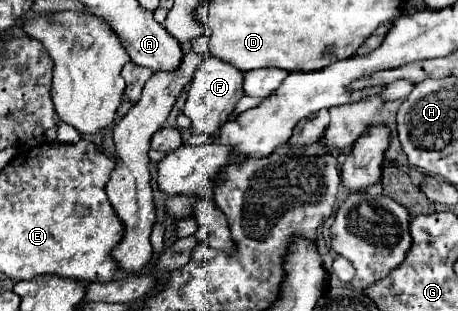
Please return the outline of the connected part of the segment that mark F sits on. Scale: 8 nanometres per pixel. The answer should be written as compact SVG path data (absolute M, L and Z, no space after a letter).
M206 57L204 63L200 65L200 69L196 71L190 91L188 91L188 99L184 105L184 115L190 117L192 121L192 131L198 135L206 135L212 137L222 123L228 121L230 111L234 111L236 103L244 97L242 91L242 81L244 81L244 73L234 69L232 65L218 61L214 57Z

